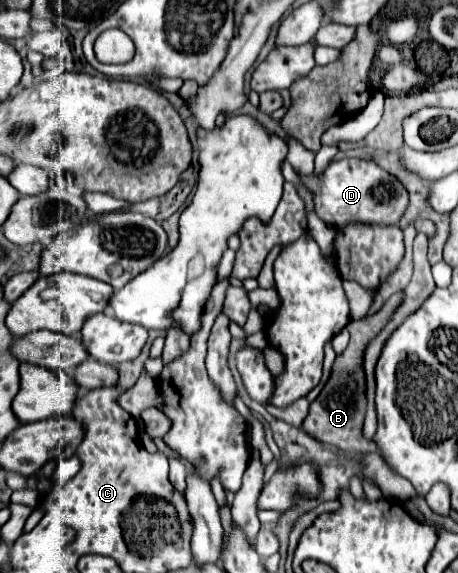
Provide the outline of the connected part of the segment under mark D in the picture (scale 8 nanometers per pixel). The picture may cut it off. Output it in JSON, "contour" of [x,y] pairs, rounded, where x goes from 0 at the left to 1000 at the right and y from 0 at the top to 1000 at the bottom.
{"contour":[[[729,279],[703,304],[651,304],[651,311],[659,314],[664,328],[681,335],[690,377],[725,398],[747,398],[764,384],[799,391],[869,391],[878,370],[891,360],[891,335],[882,325],[860,307],[825,293],[812,279]]]}

